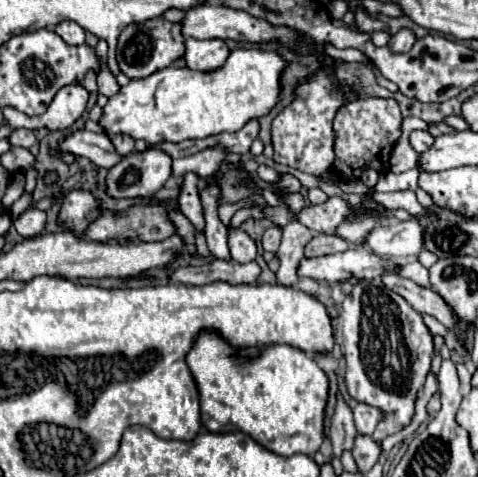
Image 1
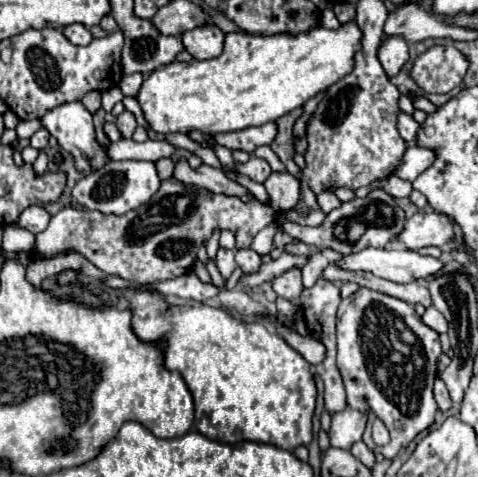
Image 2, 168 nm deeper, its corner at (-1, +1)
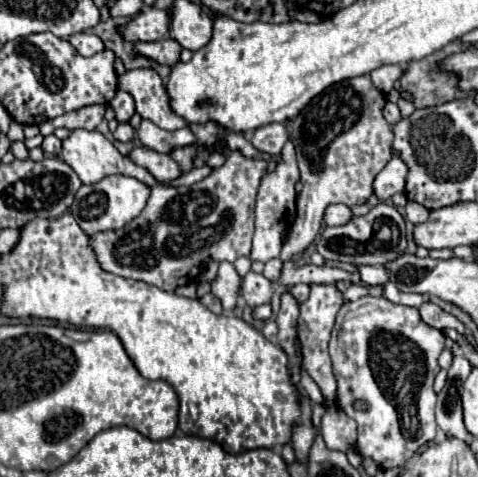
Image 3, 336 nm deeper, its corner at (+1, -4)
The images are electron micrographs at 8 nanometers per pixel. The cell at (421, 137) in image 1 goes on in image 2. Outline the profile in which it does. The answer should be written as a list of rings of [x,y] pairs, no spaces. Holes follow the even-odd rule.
[[[399,112],[399,120],[397,120],[397,128],[399,128],[399,134],[405,142],[413,142],[415,140],[415,134],[419,130],[419,124],[413,120],[413,116],[405,114],[405,112]]]

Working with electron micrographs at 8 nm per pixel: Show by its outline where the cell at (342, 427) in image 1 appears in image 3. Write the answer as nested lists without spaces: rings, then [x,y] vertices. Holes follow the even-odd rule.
[[[311,285],[309,299],[305,303],[301,303],[299,327],[297,327],[305,369],[313,377],[313,381],[319,385],[319,389],[321,389],[329,407],[335,407],[337,381],[335,381],[333,371],[331,371],[331,359],[329,359],[329,353],[327,353],[327,345],[329,345],[329,339],[331,339],[331,329],[335,325],[335,315],[337,315],[341,305],[343,305],[343,295],[335,285]]]

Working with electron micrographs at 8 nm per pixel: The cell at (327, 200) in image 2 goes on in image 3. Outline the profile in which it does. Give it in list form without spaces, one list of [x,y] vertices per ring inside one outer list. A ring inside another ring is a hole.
[[[329,205],[325,211],[325,225],[343,225],[349,217],[353,215],[347,205]]]

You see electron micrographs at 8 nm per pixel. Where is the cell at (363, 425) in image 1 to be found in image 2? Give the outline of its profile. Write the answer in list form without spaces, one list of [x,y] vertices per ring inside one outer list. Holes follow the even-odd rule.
[[[345,408],[343,412],[331,414],[331,428],[329,428],[331,446],[351,448],[353,442],[361,440],[365,422],[367,422],[367,414],[353,408]]]

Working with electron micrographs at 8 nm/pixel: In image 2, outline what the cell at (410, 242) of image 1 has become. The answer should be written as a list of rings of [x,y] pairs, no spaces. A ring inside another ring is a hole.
[[[417,212],[405,222],[403,232],[395,240],[401,240],[409,250],[419,250],[423,246],[441,248],[457,240],[455,222],[441,212]]]

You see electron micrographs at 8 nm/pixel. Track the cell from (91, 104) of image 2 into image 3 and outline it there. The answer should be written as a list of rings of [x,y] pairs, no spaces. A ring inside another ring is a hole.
[[[87,105],[87,107],[81,107],[77,111],[71,111],[71,113],[65,113],[61,117],[55,117],[51,121],[45,121],[45,123],[39,125],[41,135],[51,135],[53,129],[57,129],[57,127],[89,129],[91,131],[103,121],[105,109],[107,109],[107,105]]]

